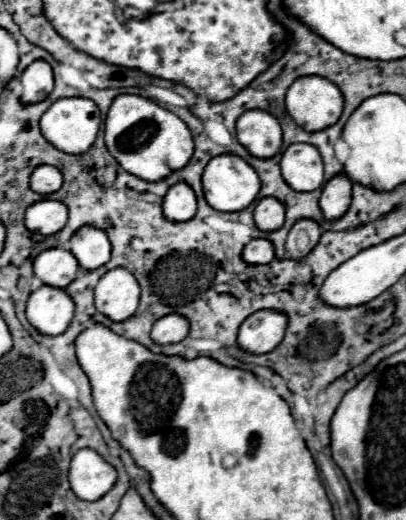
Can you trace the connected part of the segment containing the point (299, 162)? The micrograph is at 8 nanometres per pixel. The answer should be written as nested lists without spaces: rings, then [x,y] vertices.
[[[291,144],[281,158],[281,174],[295,192],[311,192],[323,184],[323,160],[311,144]]]

